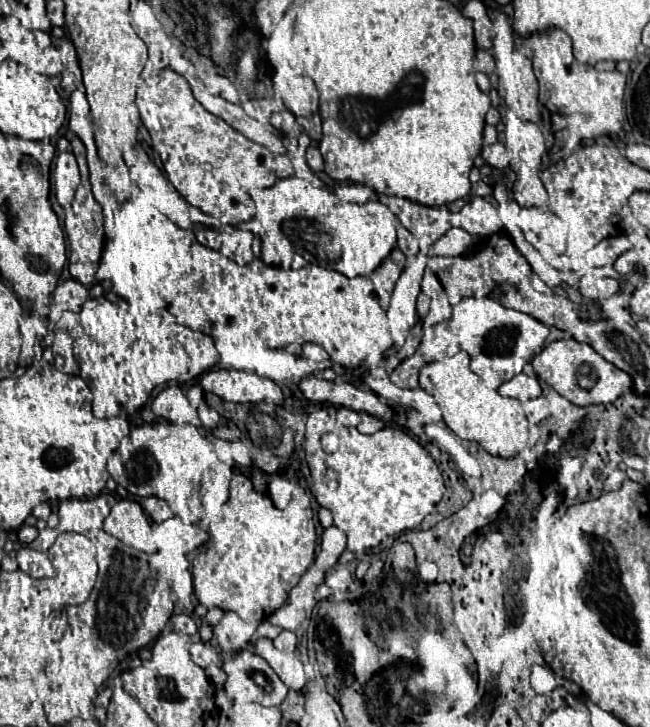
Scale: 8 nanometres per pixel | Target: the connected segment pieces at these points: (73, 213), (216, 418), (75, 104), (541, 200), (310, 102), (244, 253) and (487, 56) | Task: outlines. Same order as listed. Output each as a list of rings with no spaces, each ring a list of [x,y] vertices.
[[[73,150],[75,160],[81,170],[81,186],[75,192],[75,198],[71,204],[65,208],[65,230],[69,236],[69,272],[73,280],[81,282],[83,286],[89,286],[95,276],[95,268],[99,262],[99,236],[103,236],[103,208],[101,204],[93,198],[91,194],[91,184],[89,184],[89,170],[85,162],[85,150]]]
[[[199,404],[197,406],[197,414],[199,414],[199,420],[201,420],[201,424],[205,428],[219,428],[225,422],[223,416],[215,408],[211,408],[207,404]]]
[[[79,88],[75,92],[71,92],[71,114],[89,114],[85,94]]]
[[[533,178],[531,182],[517,186],[513,196],[521,206],[543,206],[543,208],[547,208],[547,194],[545,194],[545,188],[543,188],[539,178]]]
[[[299,76],[289,84],[283,102],[295,116],[311,116],[319,110],[319,92],[311,78]]]
[[[227,228],[223,234],[223,244],[221,244],[219,252],[243,266],[255,258],[255,254],[253,254],[255,242],[257,242],[257,236],[253,232],[245,232],[239,228]]]
[[[479,50],[473,58],[473,70],[491,76],[493,74],[493,56],[489,50]]]

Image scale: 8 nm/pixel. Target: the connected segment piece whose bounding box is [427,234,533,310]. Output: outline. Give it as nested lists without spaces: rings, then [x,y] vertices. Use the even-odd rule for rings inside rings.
[[[491,234],[483,240],[483,244],[485,246],[471,256],[429,256],[427,258],[427,270],[439,278],[443,290],[447,292],[452,310],[453,306],[463,298],[471,298],[471,296],[487,298],[499,284],[509,282],[513,286],[521,286],[533,276],[531,266],[521,256],[521,252],[517,250],[511,238],[501,234]]]

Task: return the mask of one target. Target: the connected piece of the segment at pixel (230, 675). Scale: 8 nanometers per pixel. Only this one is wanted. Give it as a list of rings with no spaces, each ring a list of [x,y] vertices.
[[[249,648],[225,660],[225,690],[233,700],[257,702],[263,706],[281,706],[287,698],[287,686],[277,678],[271,666]]]

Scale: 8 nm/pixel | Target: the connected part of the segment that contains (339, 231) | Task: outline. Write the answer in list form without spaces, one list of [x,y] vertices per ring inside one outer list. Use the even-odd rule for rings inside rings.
[[[297,176],[277,180],[269,188],[255,188],[251,190],[251,198],[257,208],[255,218],[261,222],[265,232],[281,230],[283,234],[289,234],[299,226],[327,226],[327,230],[339,238],[339,246],[333,244],[331,266],[335,266],[335,272],[341,272],[347,278],[371,274],[391,252],[397,240],[395,218],[381,200],[373,200],[363,206],[341,202],[331,190],[315,188]],[[335,258],[339,258],[339,262],[335,262]]]

